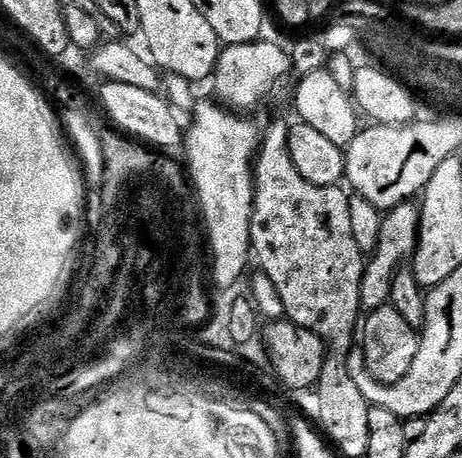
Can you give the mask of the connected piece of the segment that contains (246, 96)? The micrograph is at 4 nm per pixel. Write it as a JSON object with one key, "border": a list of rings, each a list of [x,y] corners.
{"border":[[[261,39],[242,45],[221,48],[216,71],[210,78],[210,85],[216,88],[215,100],[233,111],[252,111],[276,89],[276,84],[289,72],[293,72],[292,58],[287,48]]]}

